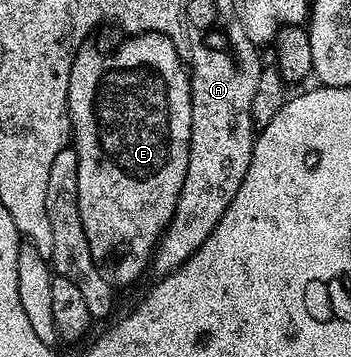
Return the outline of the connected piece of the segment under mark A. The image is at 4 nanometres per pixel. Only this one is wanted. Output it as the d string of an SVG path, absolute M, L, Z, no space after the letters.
M239 19L230 21L230 45L238 45L240 51L246 53L246 67L242 63L240 57L232 55L232 53L224 53L218 49L188 49L188 74L190 76L190 100L192 101L192 129L190 130L190 152L188 153L188 173L184 177L184 185L180 189L180 197L176 201L176 209L170 218L170 224L166 226L166 231L162 234L158 241L158 246L154 249L154 257L152 260L153 270L158 270L159 276L169 275L171 271L175 271L180 265L184 265L184 261L188 261L188 257L192 257L192 253L196 253L196 249L200 249L200 245L204 245L204 241L208 241L208 233L212 233L212 229L216 229L216 221L220 221L220 217L224 217L224 209L228 209L228 205L232 205L232 197L236 197L236 189L240 189L240 181L244 181L244 173L248 173L248 165L252 161L252 149L256 138L256 128L254 126L254 118L252 117L252 97L256 97L256 85L260 81L260 73L264 66L263 60L258 60L259 48L244 33L244 25Z

